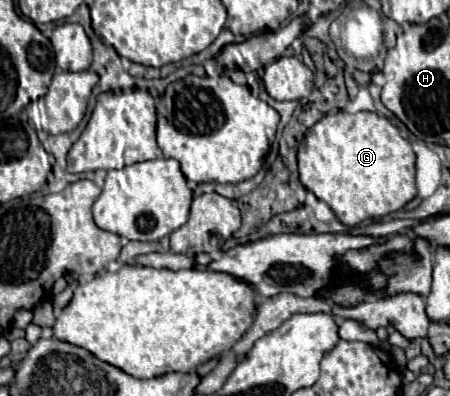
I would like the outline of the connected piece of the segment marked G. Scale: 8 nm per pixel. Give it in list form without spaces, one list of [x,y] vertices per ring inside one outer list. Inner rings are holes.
[[[338,111],[334,115],[324,115],[308,131],[298,147],[298,171],[300,183],[312,191],[320,201],[328,203],[334,215],[346,225],[356,227],[364,221],[380,219],[388,213],[402,209],[410,199],[416,197],[416,167],[414,167],[412,145],[400,135],[400,131],[386,119],[370,111],[346,113]]]

